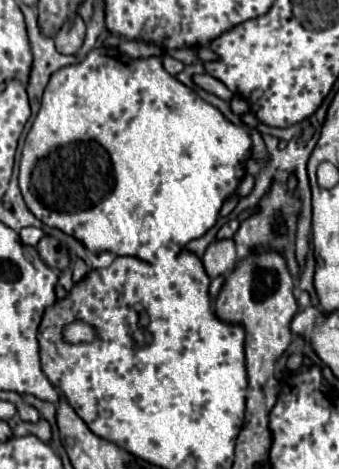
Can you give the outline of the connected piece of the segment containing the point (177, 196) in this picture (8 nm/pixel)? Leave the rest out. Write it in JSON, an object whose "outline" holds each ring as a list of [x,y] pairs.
{"outline":[[[98,47],[98,49],[92,49],[84,61],[68,65],[50,77],[50,83],[42,97],[42,107],[36,115],[36,121],[32,123],[32,129],[30,129],[24,149],[22,149],[18,181],[20,181],[20,191],[24,195],[28,209],[48,227],[56,227],[62,233],[72,235],[76,241],[80,241],[92,253],[110,251],[114,255],[128,255],[128,257],[142,259],[146,263],[154,263],[156,255],[160,255],[160,253],[168,253],[168,255],[176,257],[190,241],[204,237],[216,225],[224,201],[236,191],[238,183],[246,175],[246,161],[250,155],[250,147],[252,147],[250,133],[244,127],[230,123],[216,107],[206,103],[196,91],[192,91],[186,85],[182,85],[180,81],[176,81],[162,67],[160,57],[132,59],[124,53],[120,53],[118,49]]]}

